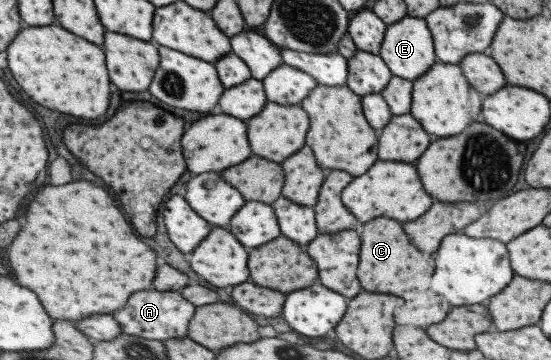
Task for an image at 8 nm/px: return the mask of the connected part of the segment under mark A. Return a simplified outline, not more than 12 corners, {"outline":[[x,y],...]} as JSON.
{"outline":[[142,290],[112,318],[124,334],[186,337],[192,304]]}

